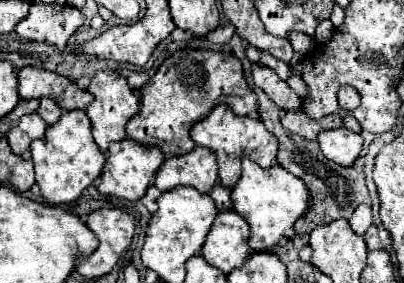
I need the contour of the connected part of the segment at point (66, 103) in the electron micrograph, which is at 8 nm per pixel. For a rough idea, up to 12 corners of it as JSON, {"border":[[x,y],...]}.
{"border":[[45,68],[19,70],[19,96],[51,98],[63,110],[93,96]]}

